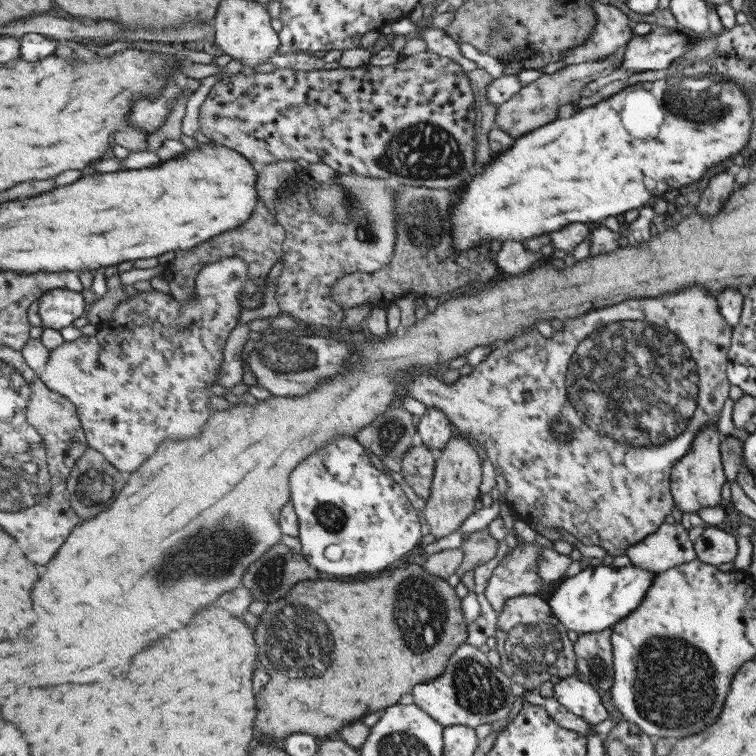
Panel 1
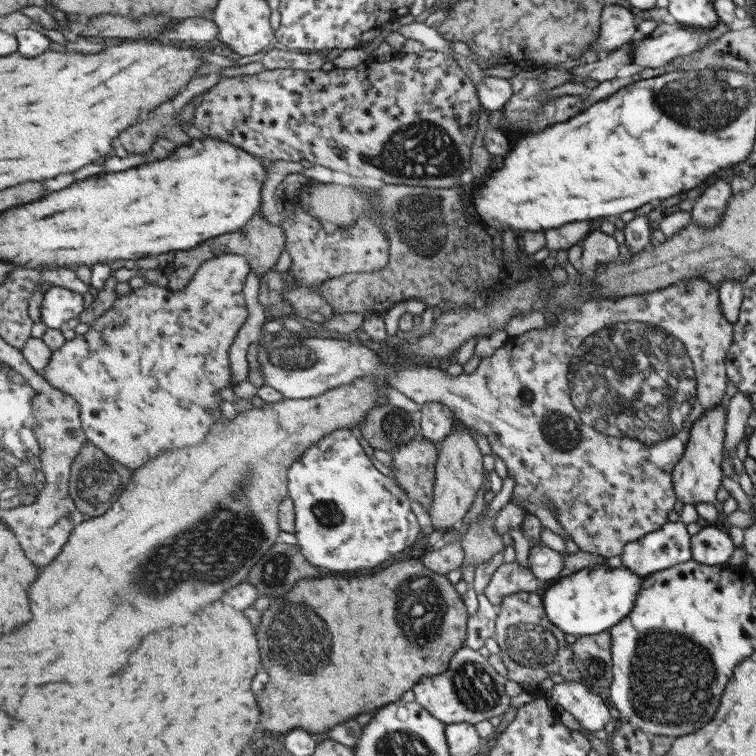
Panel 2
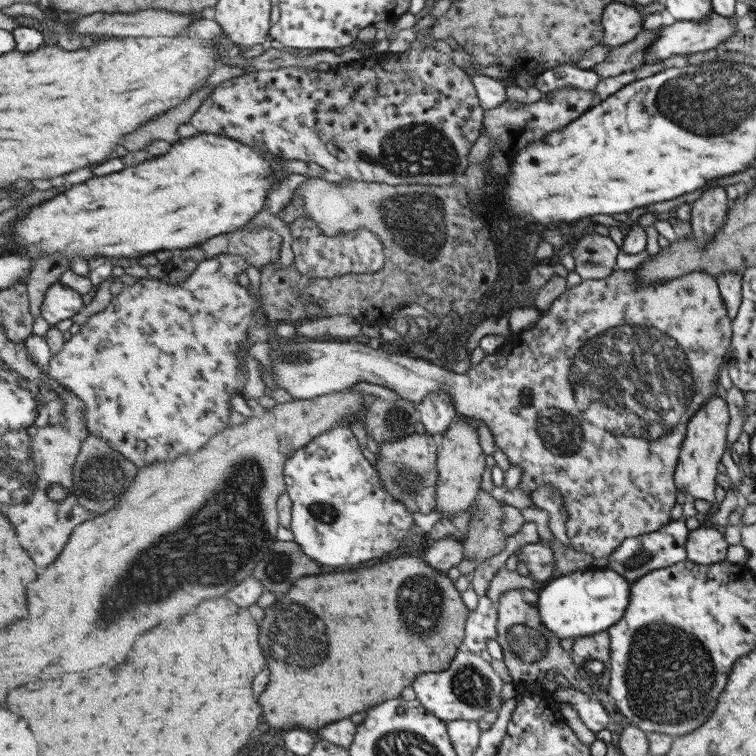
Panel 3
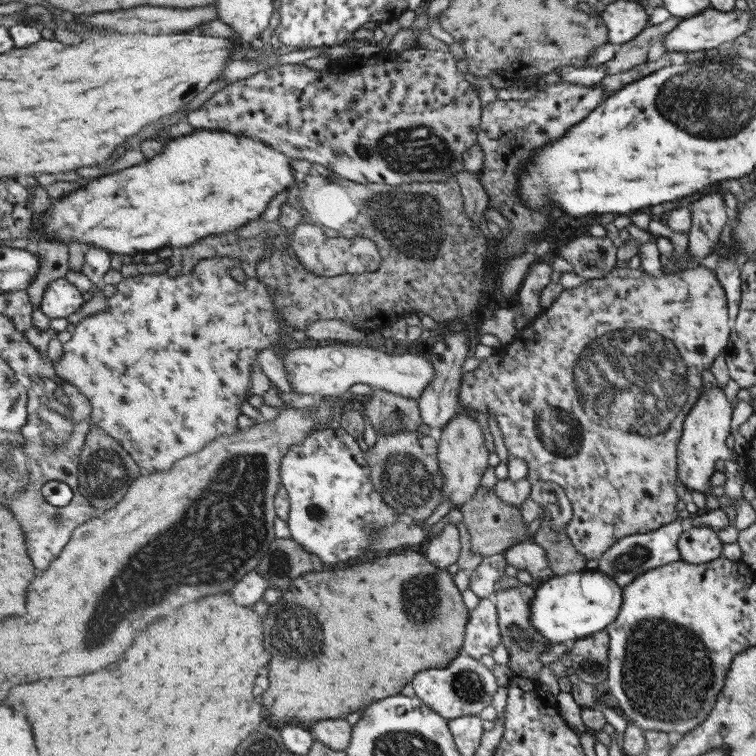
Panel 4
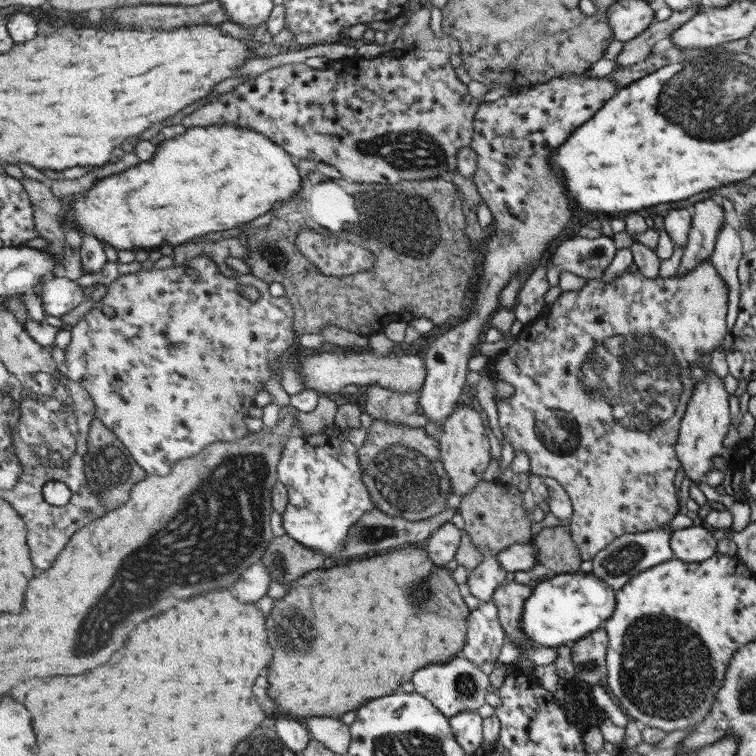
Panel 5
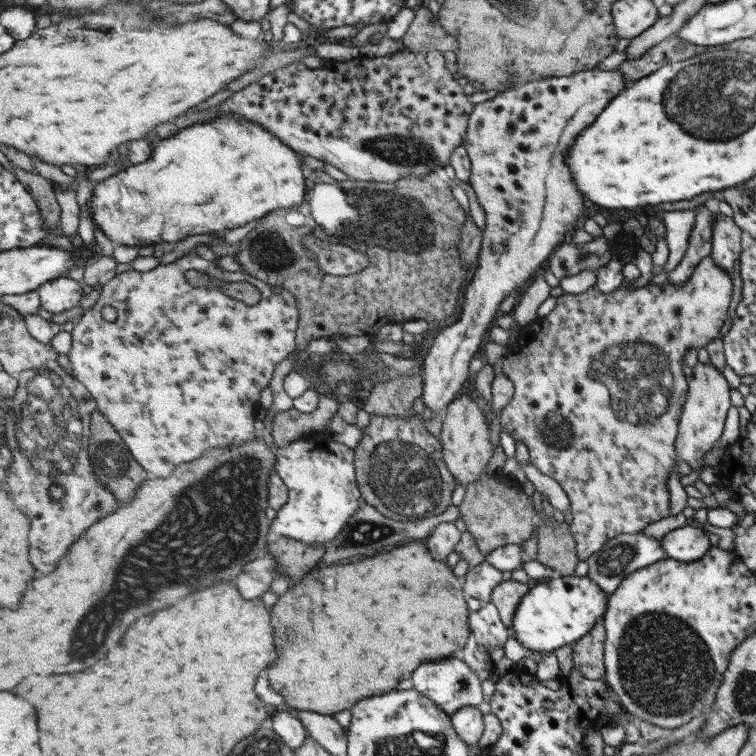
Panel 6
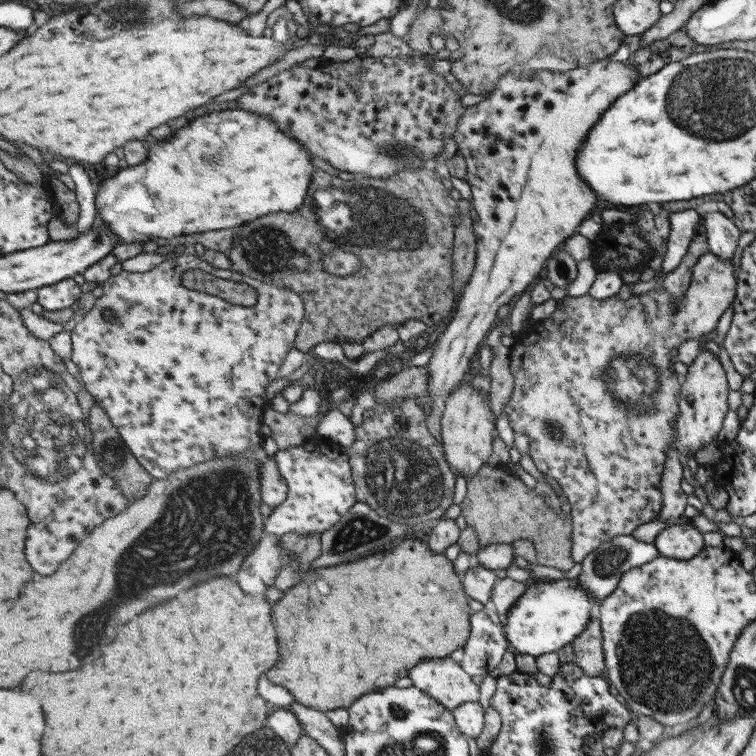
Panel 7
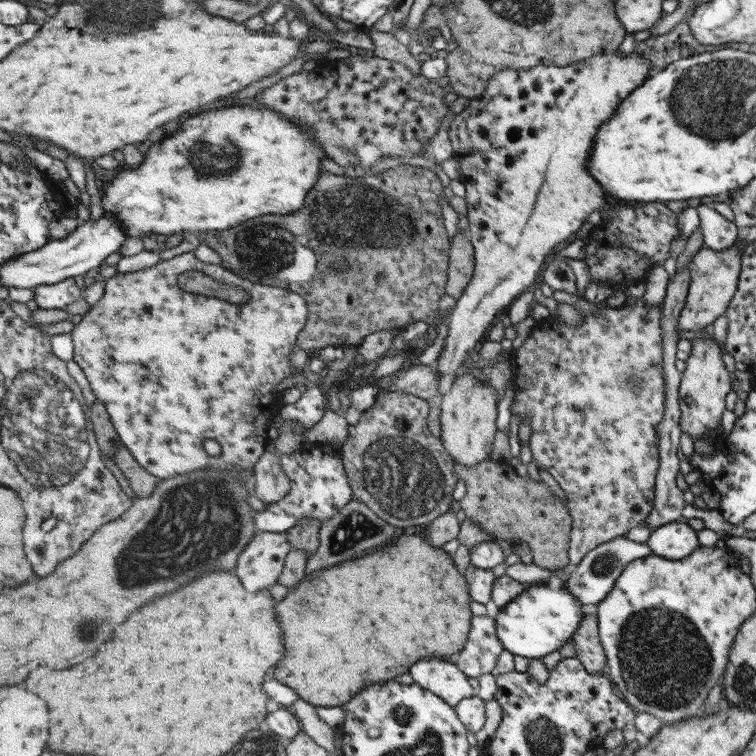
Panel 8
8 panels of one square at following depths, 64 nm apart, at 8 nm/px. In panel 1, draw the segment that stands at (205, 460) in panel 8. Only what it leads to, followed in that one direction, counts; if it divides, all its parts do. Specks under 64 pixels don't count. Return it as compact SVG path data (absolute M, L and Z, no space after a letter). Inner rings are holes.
M229 258L229 260L223 260L223 262L215 262L215 264L205 266L205 268L201 270L201 274L199 274L199 286L197 286L197 298L195 298L191 304L181 304L175 296L167 296L167 294L163 294L163 292L145 292L145 294L141 294L139 298L131 298L131 300L123 302L123 304L117 308L113 320L103 322L103 324L99 326L97 336L81 336L79 340L75 340L75 342L63 342L63 346L59 346L59 348L53 350L49 364L39 372L41 380L43 380L53 392L59 392L59 394L67 396L67 398L79 408L79 418L83 420L83 428L87 430L87 440L89 440L91 448L103 452L105 458L107 458L111 464L115 464L123 474L129 476L129 474L133 474L135 470L139 470L151 456L157 454L159 446L161 446L167 438L173 438L173 436L177 436L177 438L191 438L191 436L193 436L193 438L195 438L195 434L201 434L203 428L207 426L209 418L215 414L215 408L213 408L211 402L209 402L209 396L211 396L211 394L209 394L205 388L217 384L217 380L219 380L217 374L219 374L219 368L221 368L221 364L223 364L223 360L225 360L225 352L229 350L229 344L231 344L229 338L231 338L233 330L237 328L239 316L241 316L243 304L241 304L239 294L245 292L245 286L247 286L245 282L247 282L247 280L249 280L249 266L243 262L243 258Z

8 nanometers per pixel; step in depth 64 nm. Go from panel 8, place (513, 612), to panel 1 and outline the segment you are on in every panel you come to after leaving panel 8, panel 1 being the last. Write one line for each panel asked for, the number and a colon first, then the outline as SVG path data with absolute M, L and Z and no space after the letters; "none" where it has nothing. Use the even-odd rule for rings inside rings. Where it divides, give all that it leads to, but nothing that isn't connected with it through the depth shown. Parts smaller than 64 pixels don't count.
1: M603 564L597 568L587 568L573 578L563 578L557 590L549 596L547 604L567 632L573 630L581 636L611 630L611 626L629 616L643 602L647 590L651 590L651 584L655 582L655 576L657 572L633 566L615 568L611 564Z
2: M599 564L587 570L579 570L567 578L557 578L557 582L547 588L541 596L547 618L567 636L593 636L609 632L611 626L621 622L635 606L639 590L643 588L645 576L635 574L625 568L609 568Z
3: M587 568L563 578L555 576L537 592L539 620L545 624L549 634L555 634L559 640L591 638L599 632L607 632L623 618L629 606L629 592L633 582L635 580L627 580L623 574L607 568Z
4: M581 570L565 576L549 576L535 590L535 598L531 600L531 624L533 628L549 642L567 642L587 638L597 632L605 632L611 622L619 616L623 606L623 586L611 578L611 574L603 574L597 570Z
5: M591 572L547 576L537 584L523 604L523 632L535 646L571 646L605 626L615 612L615 590Z
6: M553 576L549 582L533 586L519 602L513 616L513 634L529 650L553 652L563 644L575 644L607 614L609 592L601 590L587 576Z
7: M551 580L541 582L531 588L527 588L509 614L505 616L505 638L509 644L513 644L519 654L529 654L533 658L541 654L551 654L563 648L565 644L571 644L583 630L589 626L591 618L599 612L599 600L591 594L591 590L585 584L577 584L577 580Z

